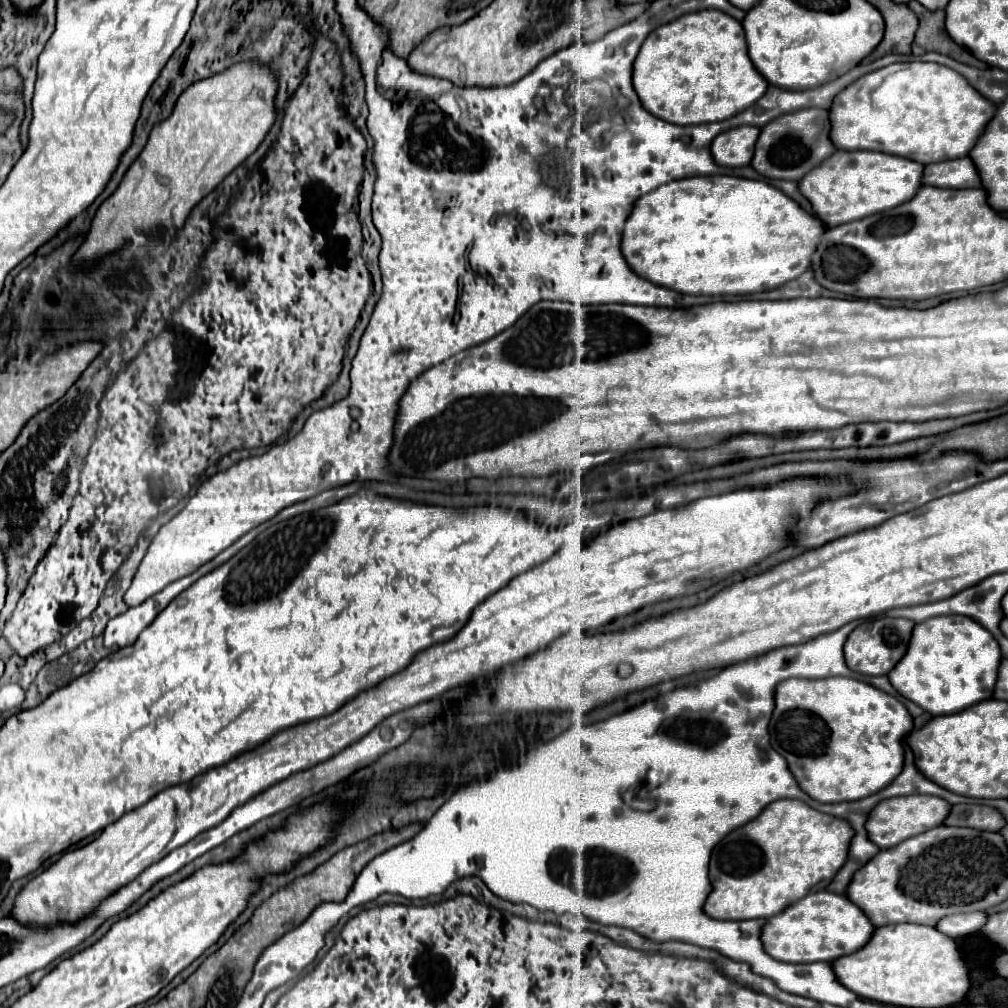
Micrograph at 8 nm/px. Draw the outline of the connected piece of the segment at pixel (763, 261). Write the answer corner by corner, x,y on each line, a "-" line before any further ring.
706,175
706,177
688,177
688,179
676,179
672,183
664,183
660,185
656,191
650,191
648,195
642,195
634,205
632,211
624,223
622,229
622,241
620,241
620,249
622,255
628,263
628,267
638,273
640,277
680,291
680,293
690,293
690,295
748,295
748,293
758,293
758,291
768,291
768,289
776,289
782,287
784,283
796,279
798,275
802,275
804,271
810,269
810,255
816,251
818,239
822,235
824,227
818,219
814,219
812,215
808,215
796,201
792,201
788,195
784,195
780,189
768,185
766,181
752,181
752,179
744,179
744,177
730,177
730,175

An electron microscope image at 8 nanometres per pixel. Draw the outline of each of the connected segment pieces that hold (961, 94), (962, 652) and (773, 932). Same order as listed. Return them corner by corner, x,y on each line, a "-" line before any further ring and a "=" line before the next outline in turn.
912,61
892,63
862,75
834,97
828,115
832,115
832,143
836,143
836,149
884,151
892,155
904,155
906,159
916,159
918,163
928,165
968,155
986,123
992,119
994,105
950,67
=
964,615
932,617
912,631
912,643
908,643
904,659
888,673
890,683
902,697
914,701
930,715
958,713
992,697
1002,653
990,631
=
828,889
808,893
786,911
770,917
762,931
760,941
764,945
764,951
778,959
788,963
814,963
814,961
834,961
842,955
850,955
852,951
858,951
868,943
872,937
874,925
868,921
868,917
848,901
846,895
832,893

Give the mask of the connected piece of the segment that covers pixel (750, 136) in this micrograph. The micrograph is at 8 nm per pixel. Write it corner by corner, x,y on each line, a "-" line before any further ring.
734,127
712,141
712,157
722,167
744,167
752,159
752,147
760,135
758,127

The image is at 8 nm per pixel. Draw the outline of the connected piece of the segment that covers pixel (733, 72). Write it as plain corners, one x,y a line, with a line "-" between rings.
716,9
686,13
658,27
646,37
634,61
634,89
642,105
676,125
730,119
752,107
766,87
768,81
748,57
742,23

